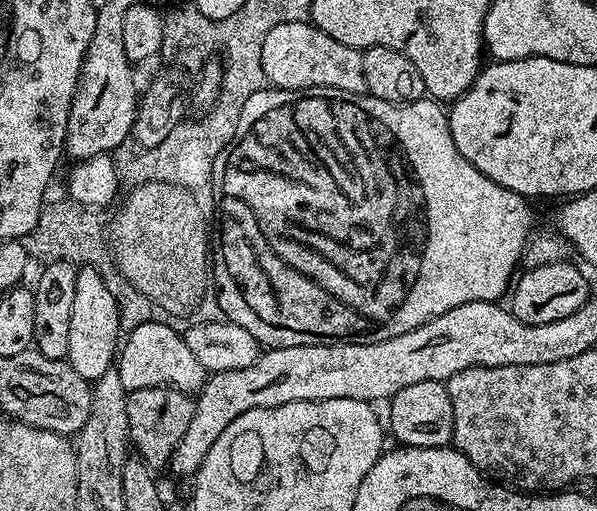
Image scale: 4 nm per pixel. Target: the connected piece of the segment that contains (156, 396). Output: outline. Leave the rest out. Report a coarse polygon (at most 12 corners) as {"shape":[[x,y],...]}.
{"shape":[[177,388],[127,395],[129,440],[163,469],[195,400]]}

